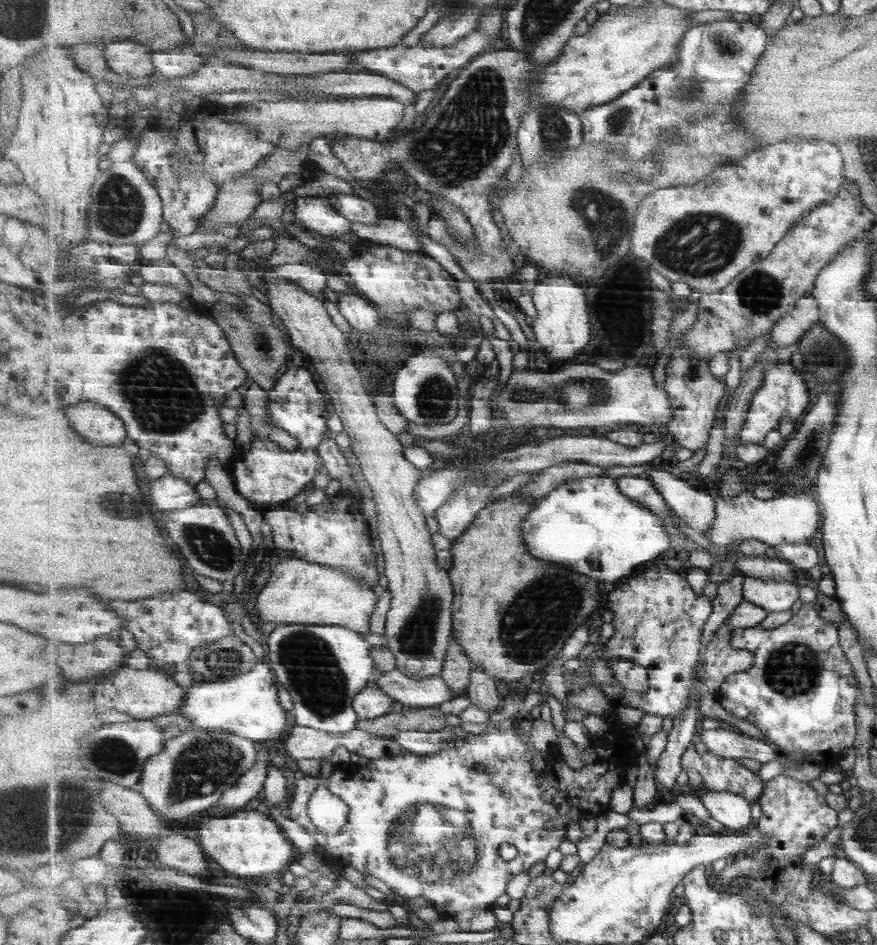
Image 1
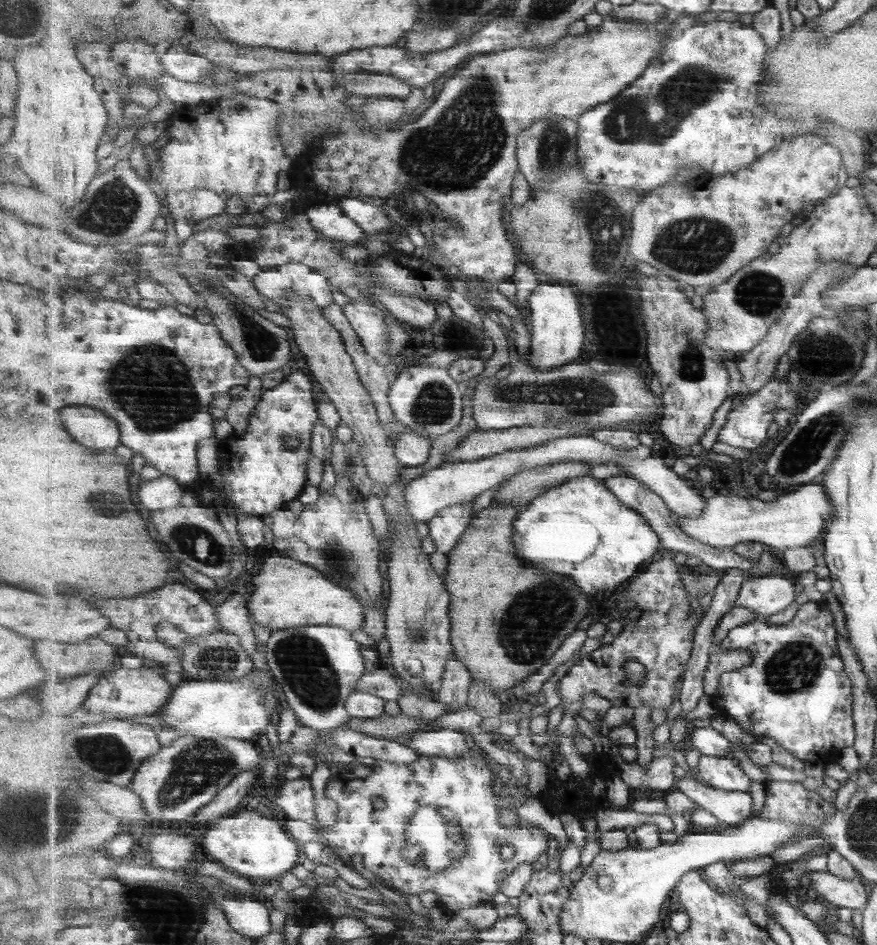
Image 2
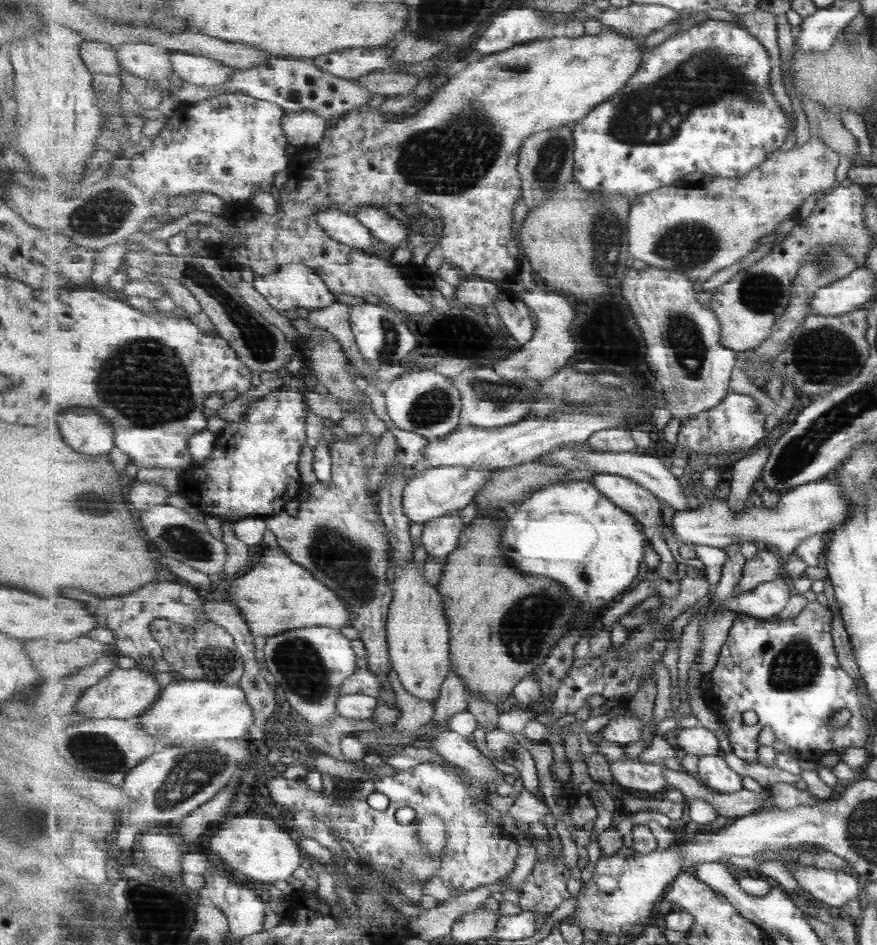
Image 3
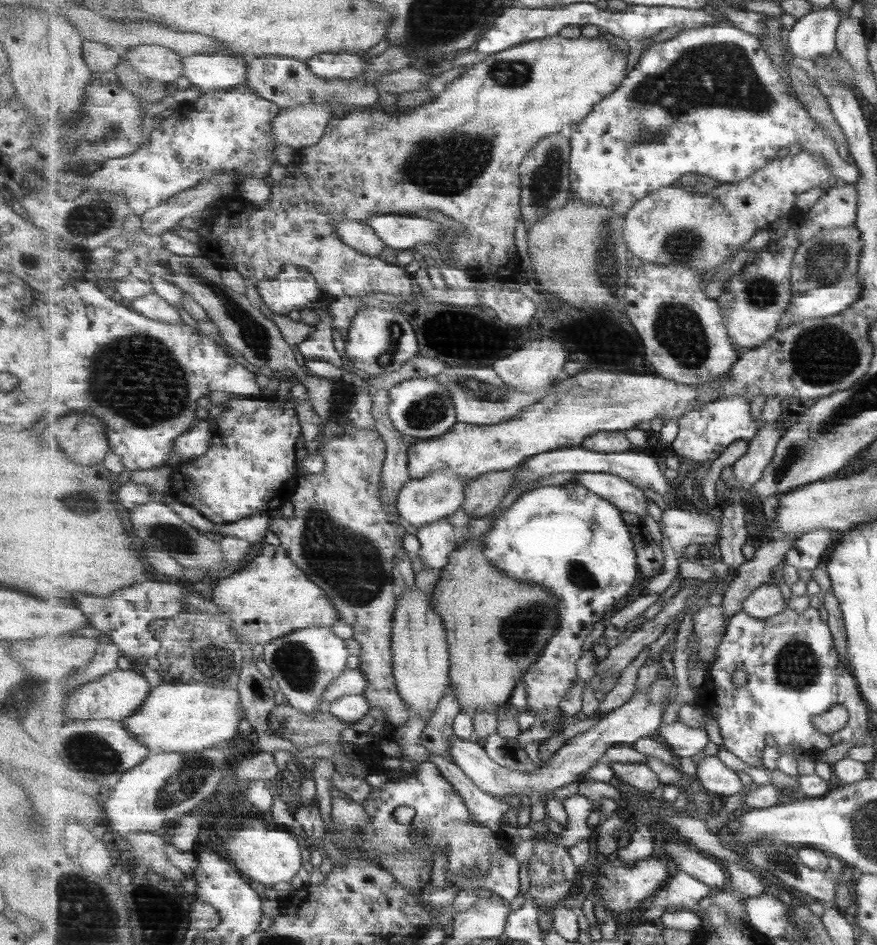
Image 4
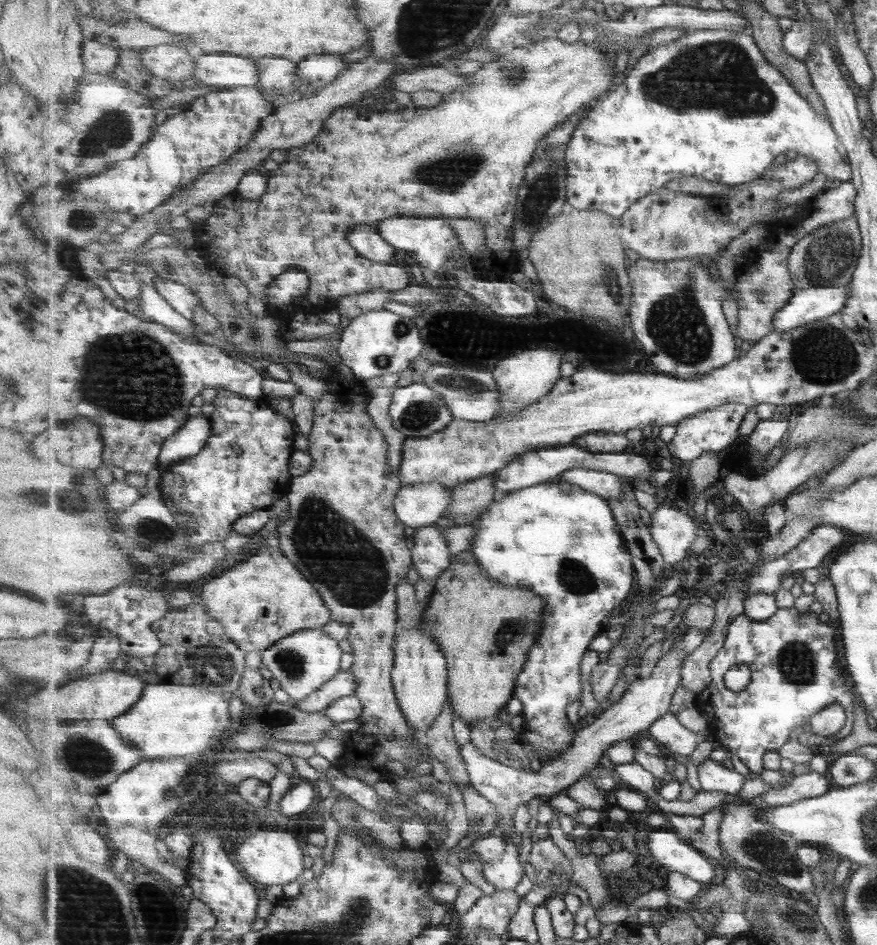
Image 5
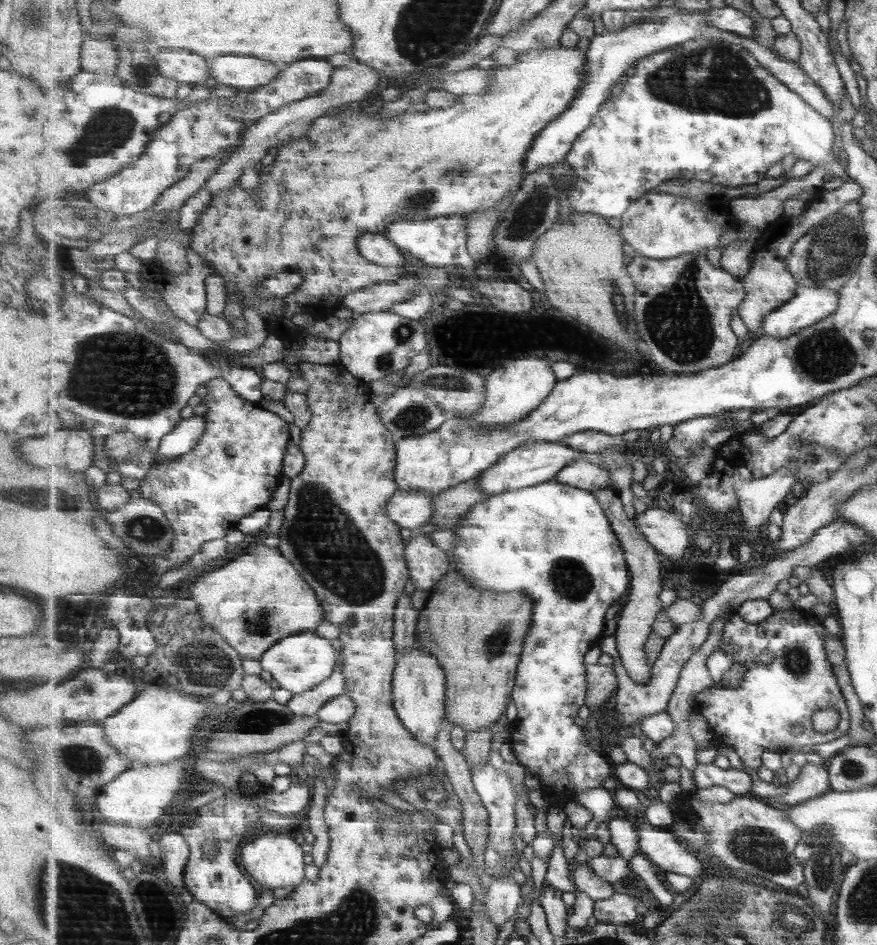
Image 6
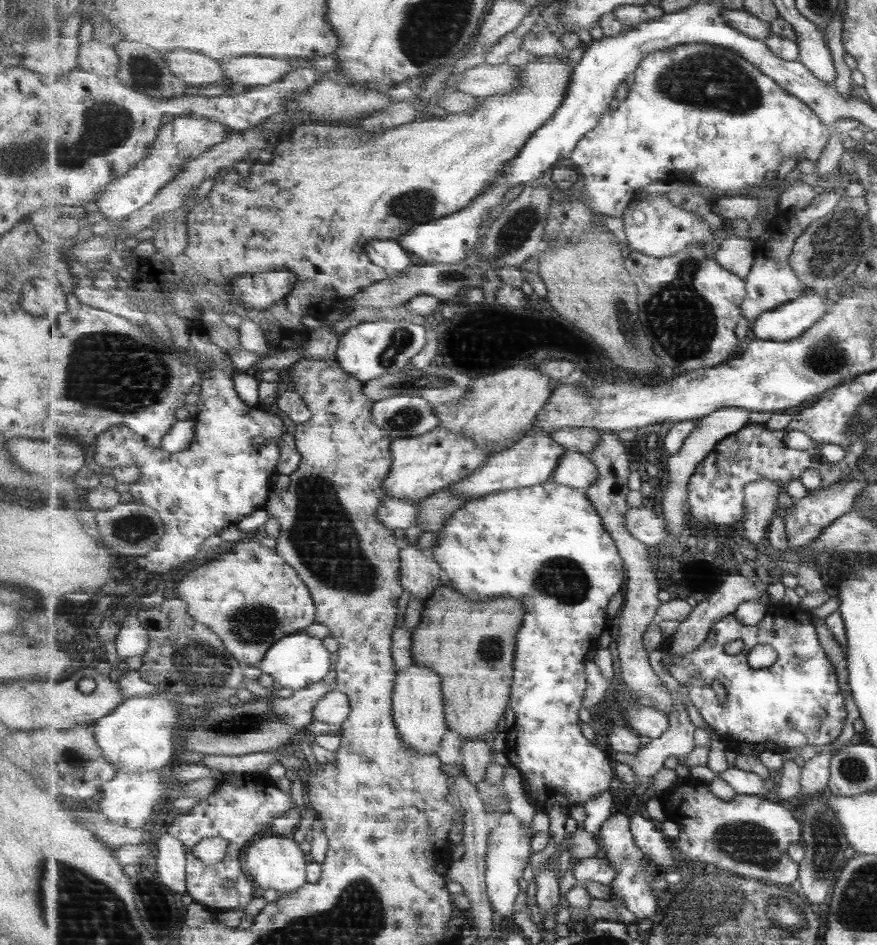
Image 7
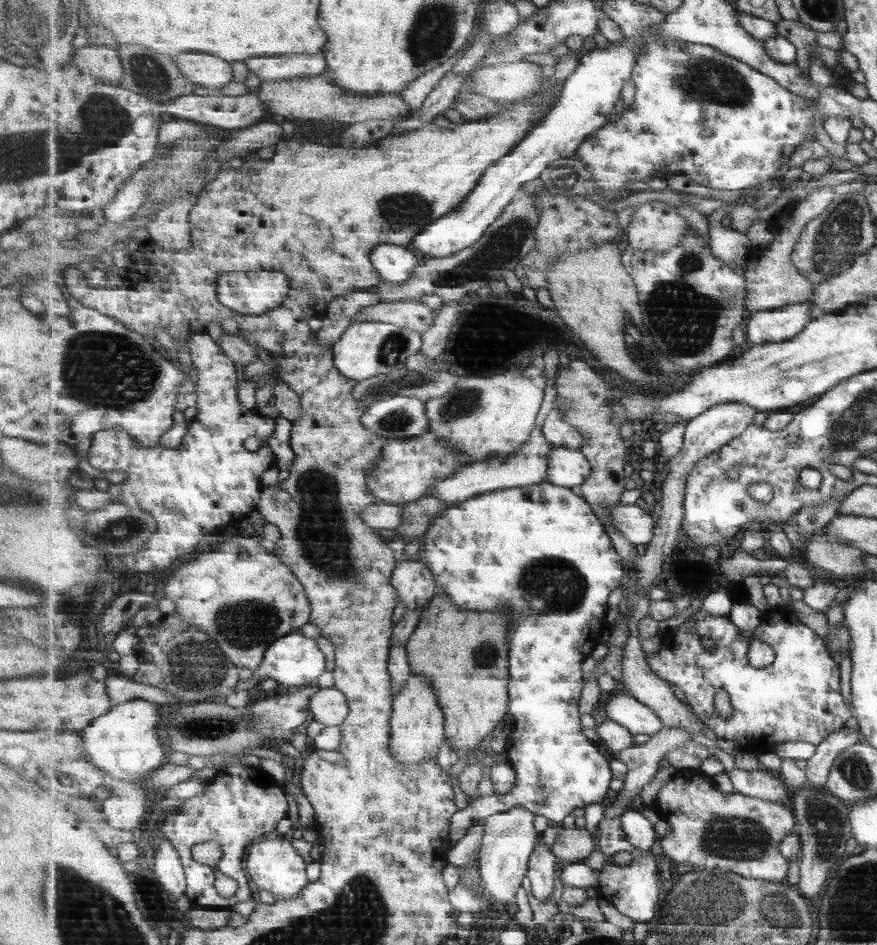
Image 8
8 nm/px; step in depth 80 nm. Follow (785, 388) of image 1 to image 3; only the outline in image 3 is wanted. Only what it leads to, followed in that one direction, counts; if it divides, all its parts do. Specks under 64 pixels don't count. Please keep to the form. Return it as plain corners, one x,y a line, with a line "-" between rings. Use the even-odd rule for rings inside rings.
730,391
717,406
686,420
679,428
676,445
688,450
693,459
729,454
739,449
749,450
768,435
765,416
758,410
757,401
752,396

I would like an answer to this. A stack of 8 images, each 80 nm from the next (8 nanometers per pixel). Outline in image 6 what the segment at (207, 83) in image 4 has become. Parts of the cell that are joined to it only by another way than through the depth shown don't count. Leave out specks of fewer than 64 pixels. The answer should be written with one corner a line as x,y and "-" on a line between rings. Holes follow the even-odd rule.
229,54
207,60
213,80
245,92
267,86
280,76
278,63
259,57

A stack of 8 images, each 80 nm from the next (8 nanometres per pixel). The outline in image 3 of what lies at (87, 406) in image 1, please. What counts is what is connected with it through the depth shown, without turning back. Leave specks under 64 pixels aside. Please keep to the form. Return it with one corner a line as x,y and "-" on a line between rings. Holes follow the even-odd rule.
71,408
59,416
57,423
66,443
79,454
107,455
116,446
111,421
91,408

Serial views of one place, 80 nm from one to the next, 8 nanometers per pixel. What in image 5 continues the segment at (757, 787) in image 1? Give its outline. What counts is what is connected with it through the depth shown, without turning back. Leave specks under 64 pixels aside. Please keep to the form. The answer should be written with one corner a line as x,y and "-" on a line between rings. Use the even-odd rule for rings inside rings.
709,758
698,765
698,772
702,790
709,792
716,790
726,794
741,795
741,790
748,784
743,774

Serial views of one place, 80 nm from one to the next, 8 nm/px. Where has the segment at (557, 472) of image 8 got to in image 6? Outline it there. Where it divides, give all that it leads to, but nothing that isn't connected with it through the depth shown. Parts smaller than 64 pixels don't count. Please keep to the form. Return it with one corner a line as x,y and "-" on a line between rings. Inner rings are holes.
580,458
563,467
555,480
563,485
578,487
582,490
599,492
609,488
610,472
603,466

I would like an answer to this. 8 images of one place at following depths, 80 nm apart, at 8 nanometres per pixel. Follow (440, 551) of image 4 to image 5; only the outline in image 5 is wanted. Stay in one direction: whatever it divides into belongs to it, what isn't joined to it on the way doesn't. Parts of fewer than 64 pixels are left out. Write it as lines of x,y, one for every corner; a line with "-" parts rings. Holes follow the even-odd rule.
435,525
425,526
414,530
413,542
411,547
414,560
414,567
422,580
437,580
445,573
452,564
452,555
447,548
447,542
443,539
441,528

